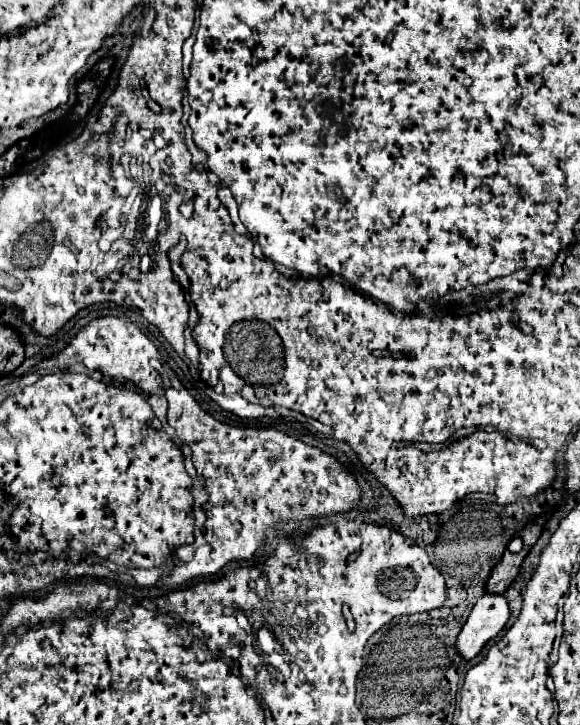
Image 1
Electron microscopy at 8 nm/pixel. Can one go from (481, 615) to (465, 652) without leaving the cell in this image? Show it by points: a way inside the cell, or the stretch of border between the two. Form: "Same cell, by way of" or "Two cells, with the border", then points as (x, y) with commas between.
Same cell, by way of (469, 634)

